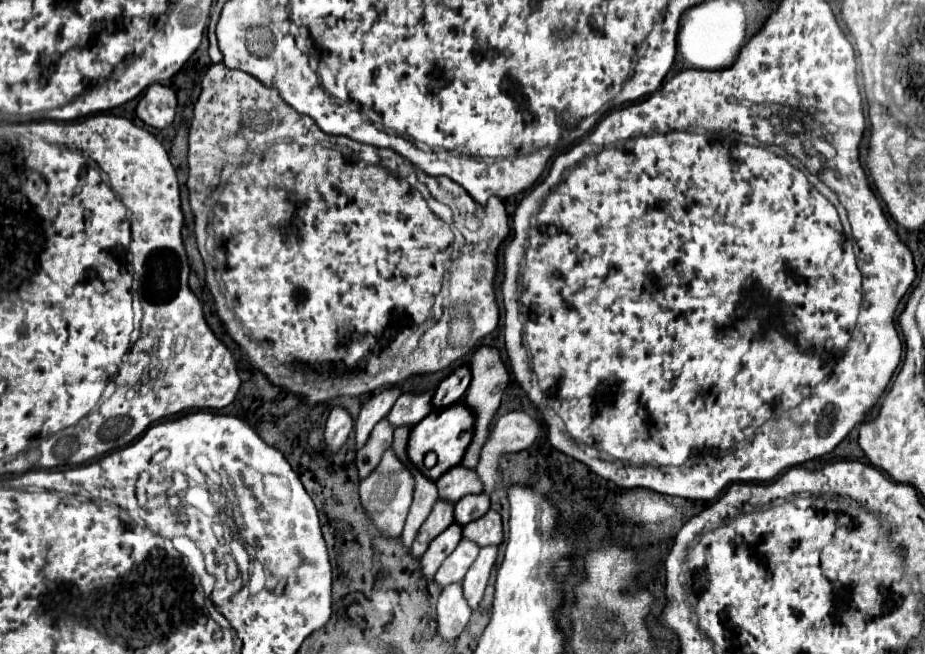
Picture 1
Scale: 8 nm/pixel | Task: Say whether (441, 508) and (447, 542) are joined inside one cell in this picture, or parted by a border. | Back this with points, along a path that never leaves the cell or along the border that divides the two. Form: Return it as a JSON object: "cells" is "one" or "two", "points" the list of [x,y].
{"cells":"two","points":[[419,558],[423,557],[429,544],[441,532],[444,532],[453,524]]}

